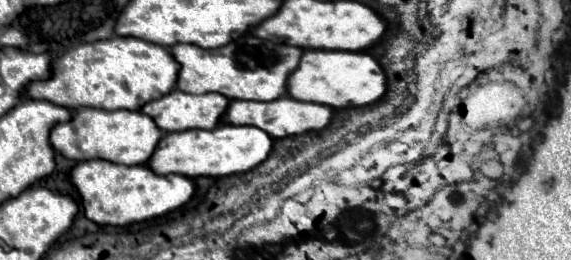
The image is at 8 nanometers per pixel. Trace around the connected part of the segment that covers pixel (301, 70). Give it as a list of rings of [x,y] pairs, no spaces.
[[[303,51],[297,69],[287,79],[287,95],[333,109],[363,107],[385,93],[385,73],[367,53],[353,51]]]

